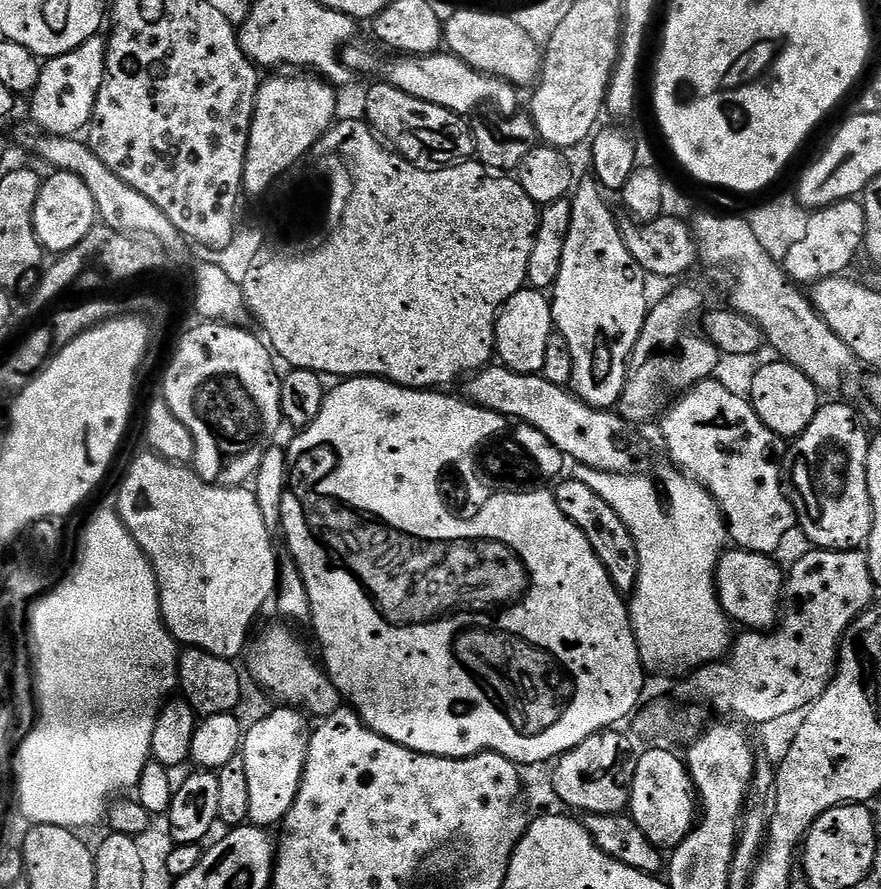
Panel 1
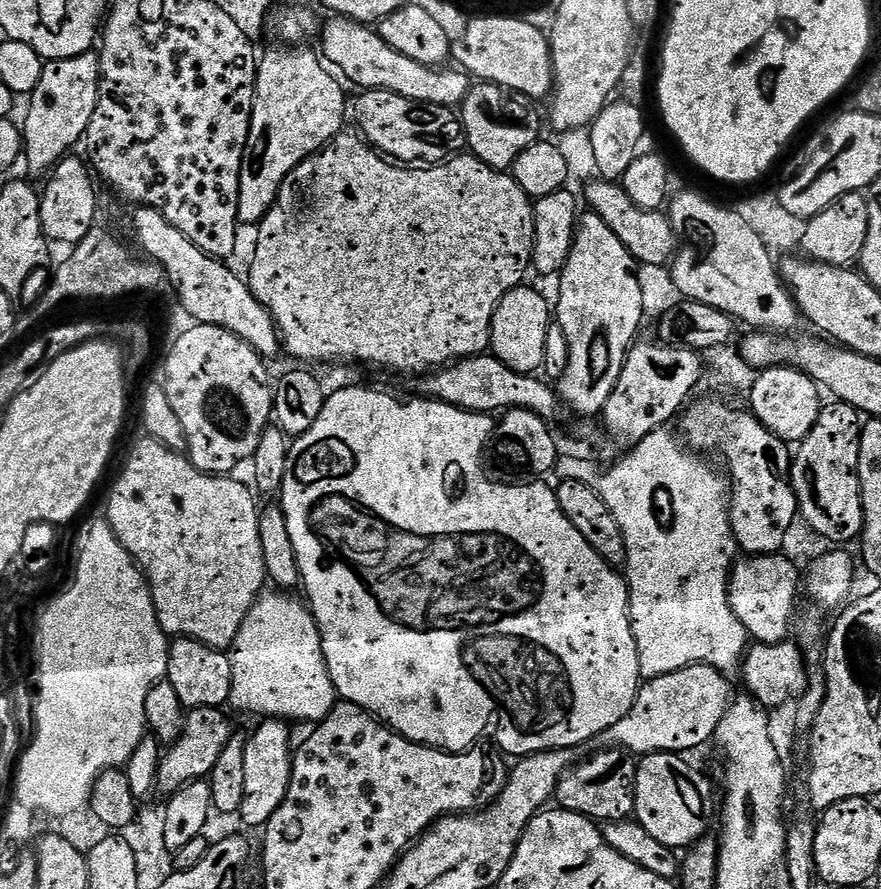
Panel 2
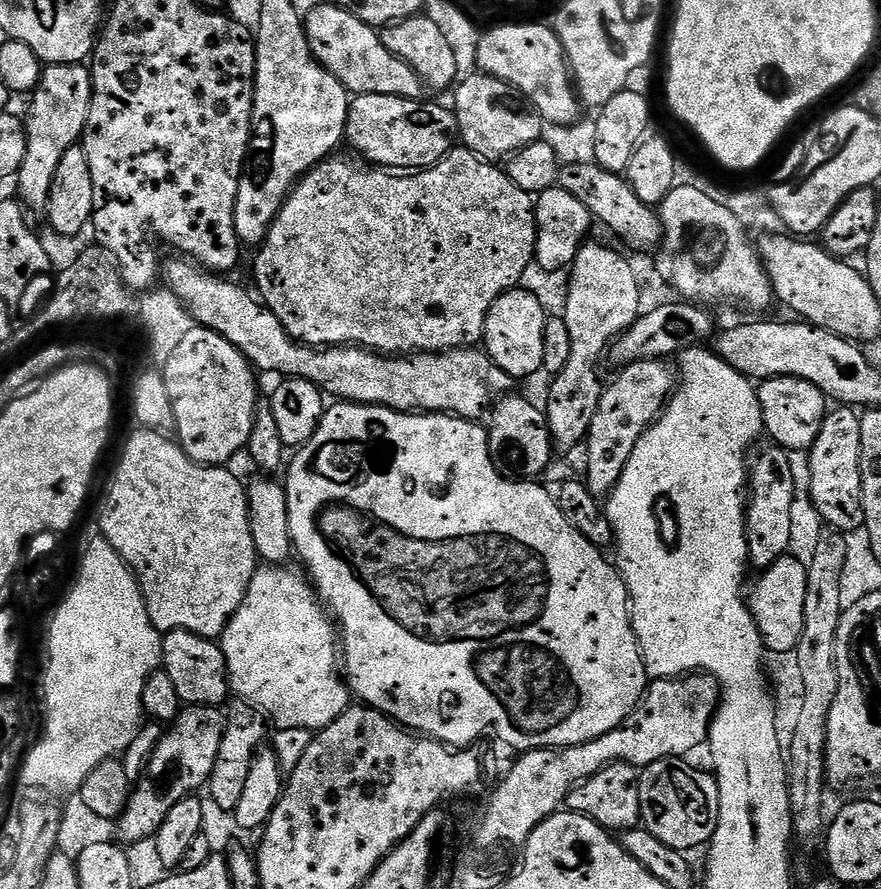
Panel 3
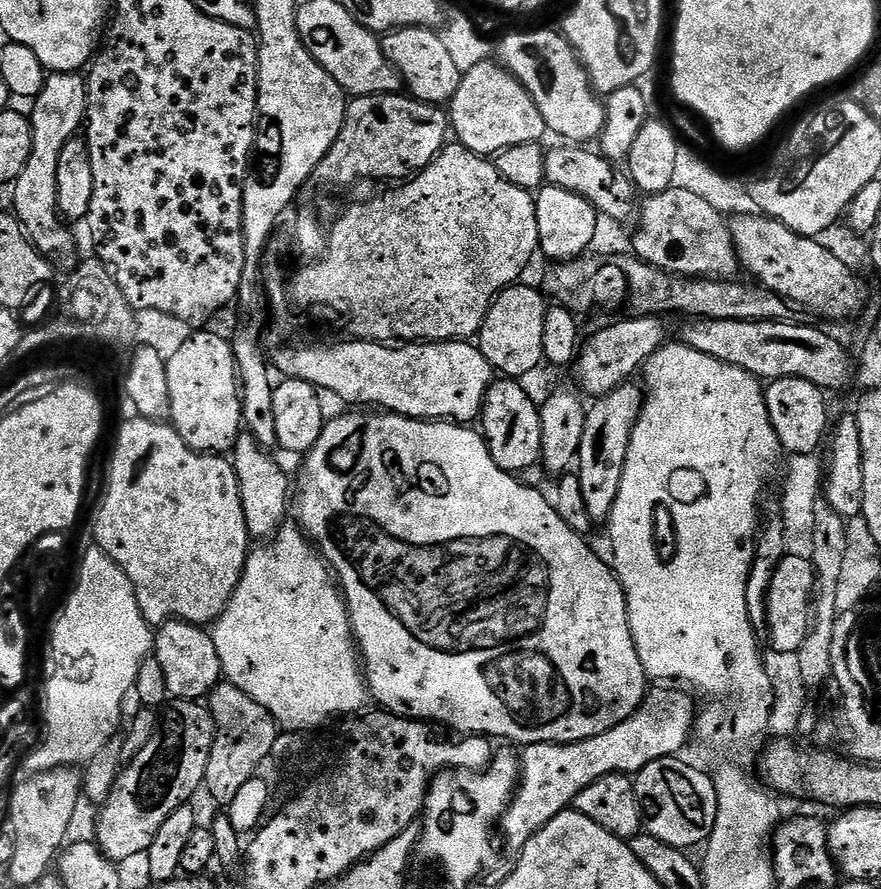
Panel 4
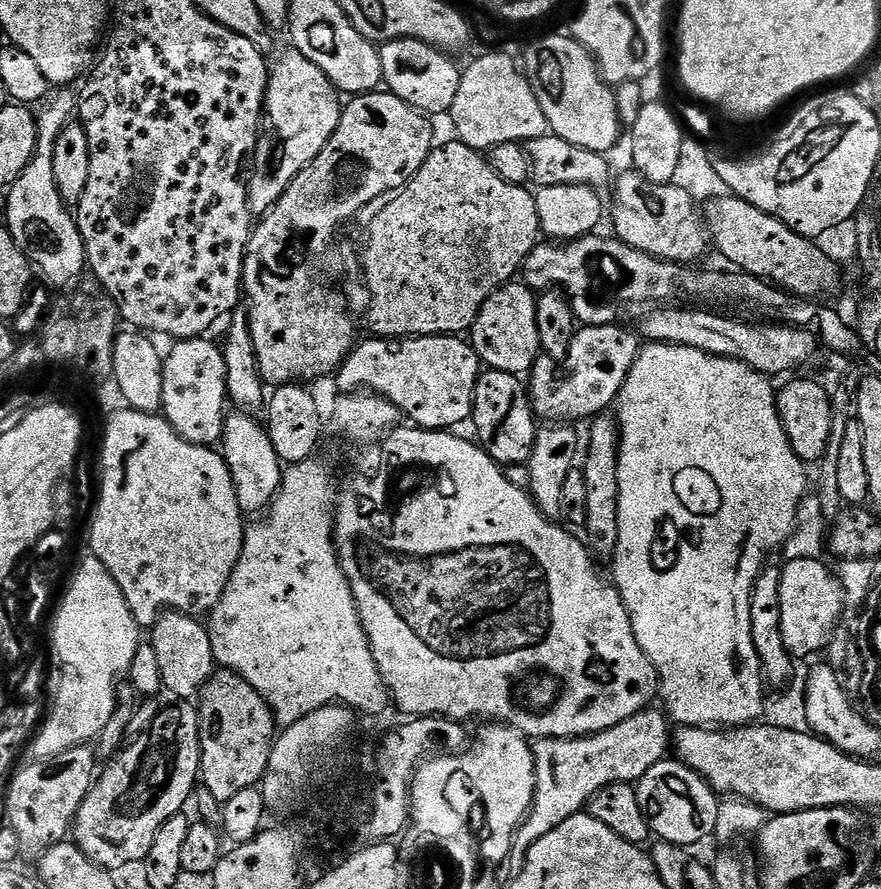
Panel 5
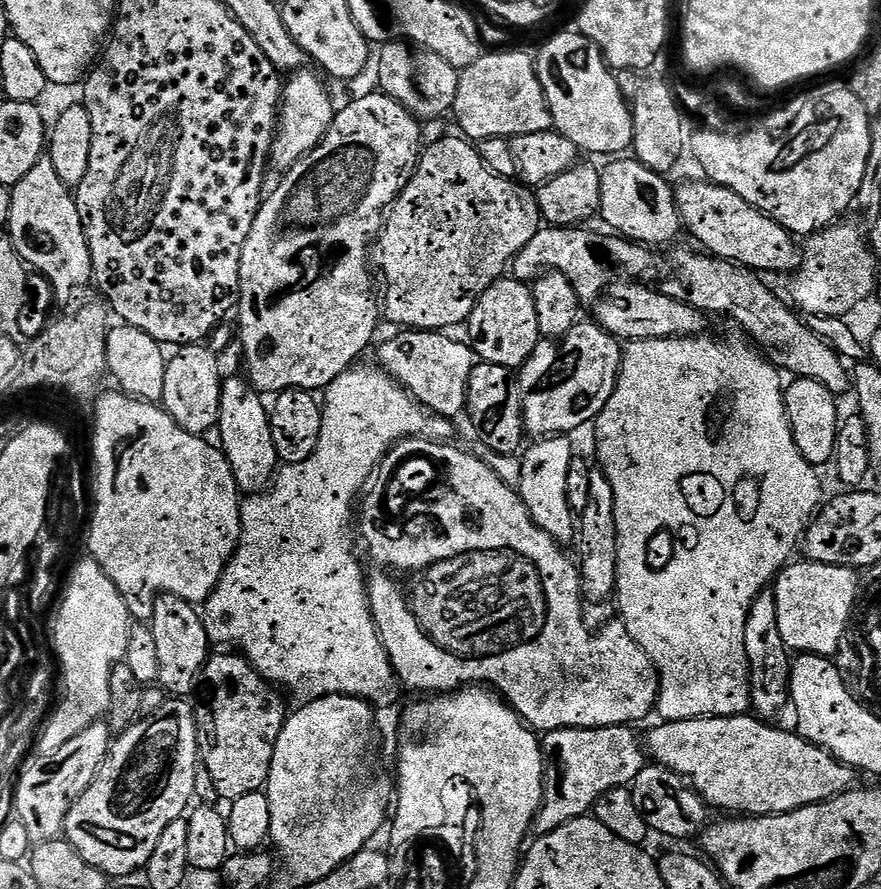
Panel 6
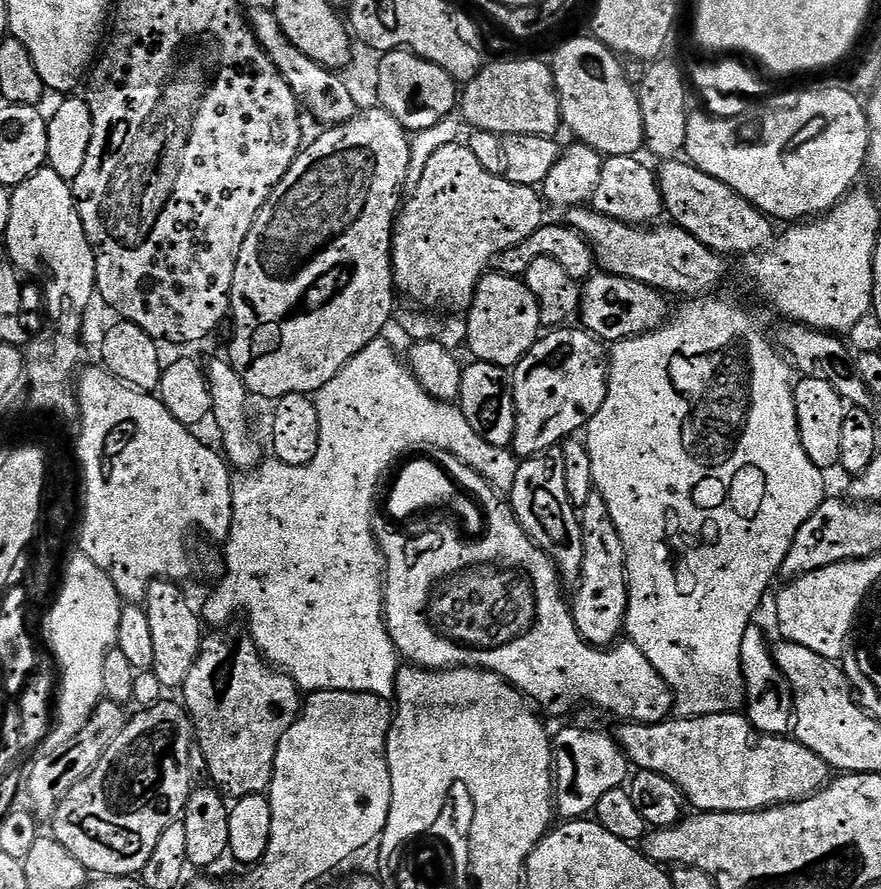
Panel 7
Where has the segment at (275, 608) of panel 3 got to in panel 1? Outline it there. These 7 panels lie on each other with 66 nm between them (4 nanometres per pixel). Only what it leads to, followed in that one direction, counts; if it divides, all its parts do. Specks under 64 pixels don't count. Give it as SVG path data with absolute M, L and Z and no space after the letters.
M268 628L264 636L260 636L251 645L252 657L248 660L248 668L252 680L260 688L271 694L281 705L303 710L316 718L334 714L342 706L342 697L336 687L328 679L325 669L312 661L308 648L288 628Z

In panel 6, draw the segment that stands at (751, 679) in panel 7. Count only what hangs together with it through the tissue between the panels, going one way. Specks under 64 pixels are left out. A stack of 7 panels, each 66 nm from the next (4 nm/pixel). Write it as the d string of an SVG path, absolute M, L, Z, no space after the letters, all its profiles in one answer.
M765 590L752 604L746 618L746 658L752 675L752 708L760 718L776 718L789 707L792 694L792 660L778 630L778 606L775 591Z

